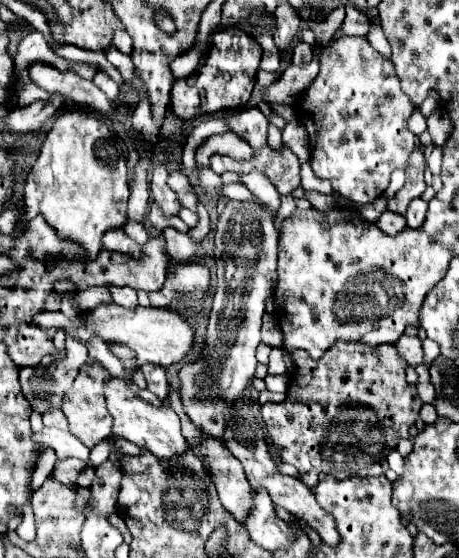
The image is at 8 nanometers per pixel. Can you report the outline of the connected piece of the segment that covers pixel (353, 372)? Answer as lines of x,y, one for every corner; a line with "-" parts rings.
337,342
317,362
301,350
295,350
293,358
297,366
285,402
261,406
281,460
299,468
307,488
317,484
321,472
341,478
355,476
359,468
363,468
363,476
385,474
387,454
395,448
397,438
409,438
409,428
423,406
417,388
405,380
405,358
393,344
369,352
369,348
353,342

